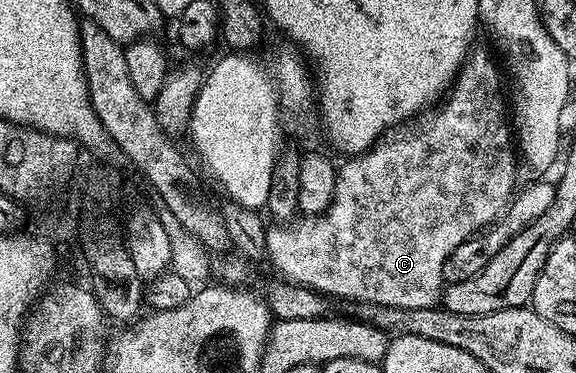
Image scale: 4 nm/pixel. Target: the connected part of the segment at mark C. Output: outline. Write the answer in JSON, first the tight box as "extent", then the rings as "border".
{"extent":[266,49,518,308],"border":[[[473,49],[465,57],[463,64],[451,86],[448,87],[442,101],[435,108],[391,129],[379,142],[369,148],[365,154],[357,154],[339,163],[334,184],[334,196],[323,214],[315,216],[300,216],[287,224],[280,224],[276,230],[276,243],[271,243],[266,258],[272,261],[272,266],[277,270],[283,281],[292,283],[293,286],[302,286],[316,291],[323,296],[330,294],[345,294],[354,304],[369,302],[390,308],[430,308],[441,301],[446,285],[443,278],[443,265],[447,257],[458,248],[460,244],[481,233],[508,209],[518,186],[516,177],[517,151],[514,149],[514,131],[510,125],[510,110],[506,105],[506,94],[500,91],[501,67],[491,53],[484,50]]]}

